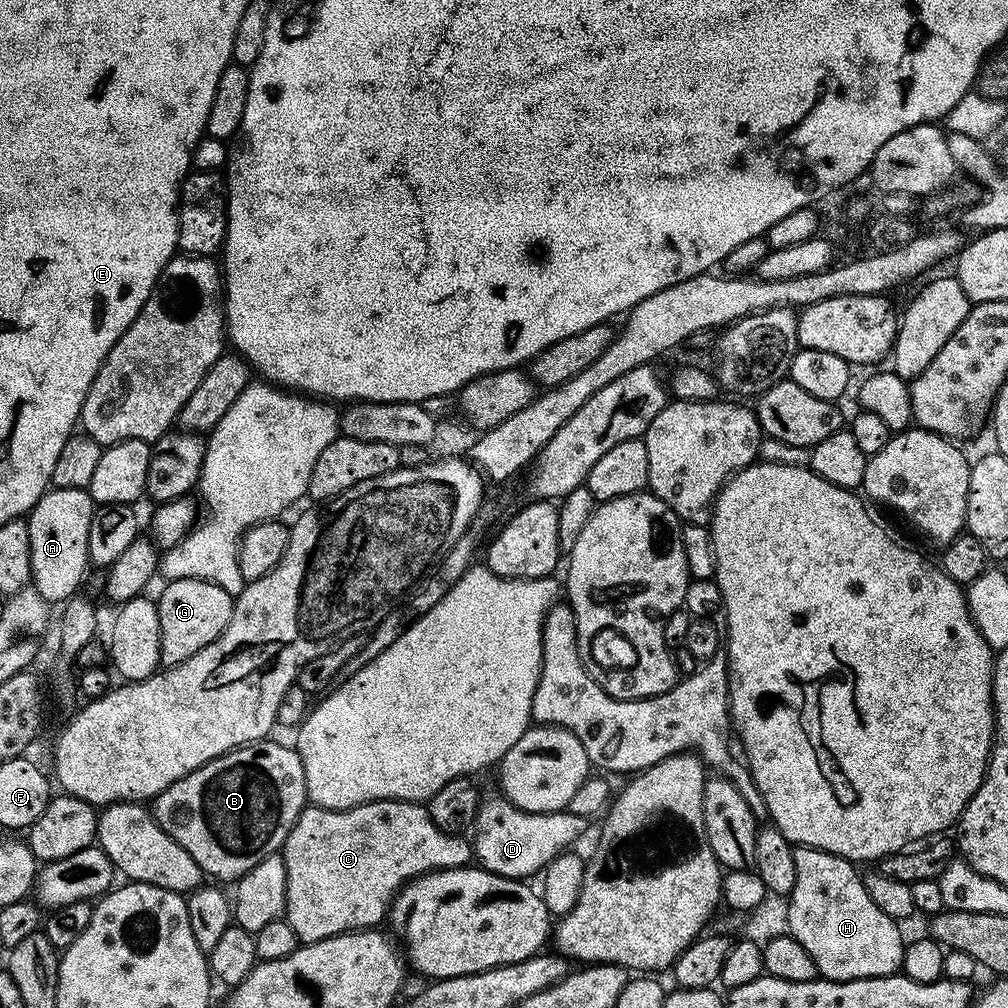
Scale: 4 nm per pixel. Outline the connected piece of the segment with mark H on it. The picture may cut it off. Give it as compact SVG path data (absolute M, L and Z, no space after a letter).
M803 846L793 847L794 862L796 863L796 881L794 882L794 890L791 896L787 897L789 910L788 932L797 940L802 942L802 946L806 946L806 950L810 954L810 958L814 958L816 963L816 971L825 980L868 980L872 976L895 976L901 971L904 963L904 945L906 936L900 933L901 925L897 921L892 920L886 914L882 914L882 910L878 910L878 906L874 906L874 898L870 898L870 894L866 890L861 873L856 873L857 865L851 860L835 856L829 852L823 852L817 848L806 848Z

